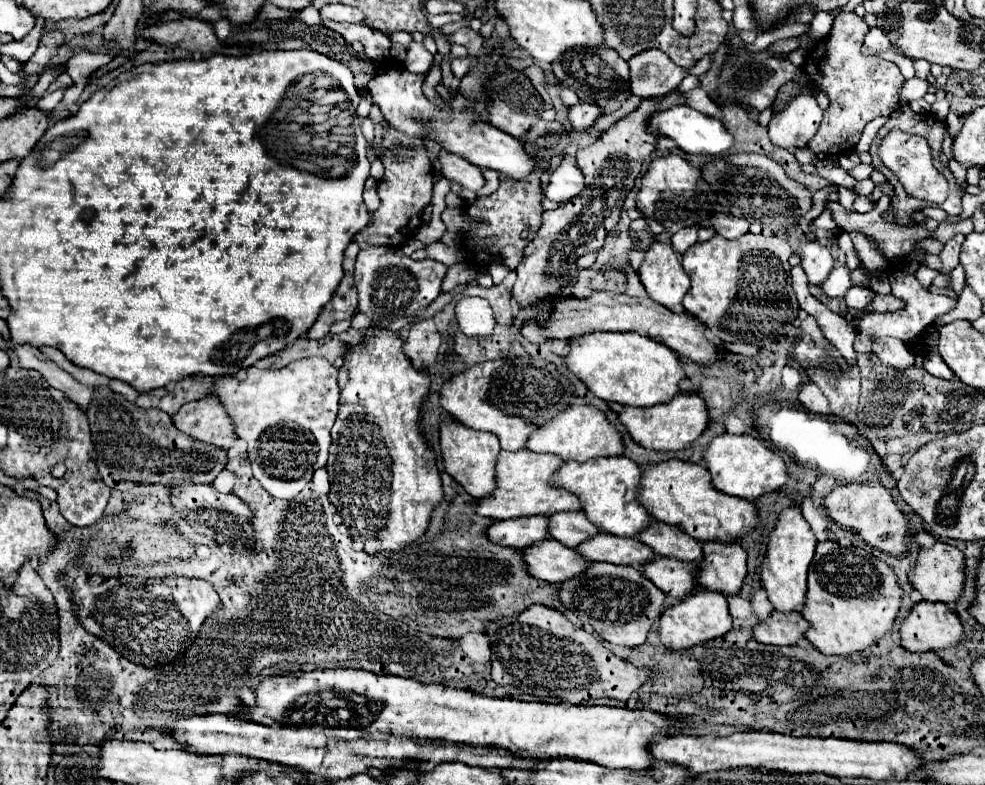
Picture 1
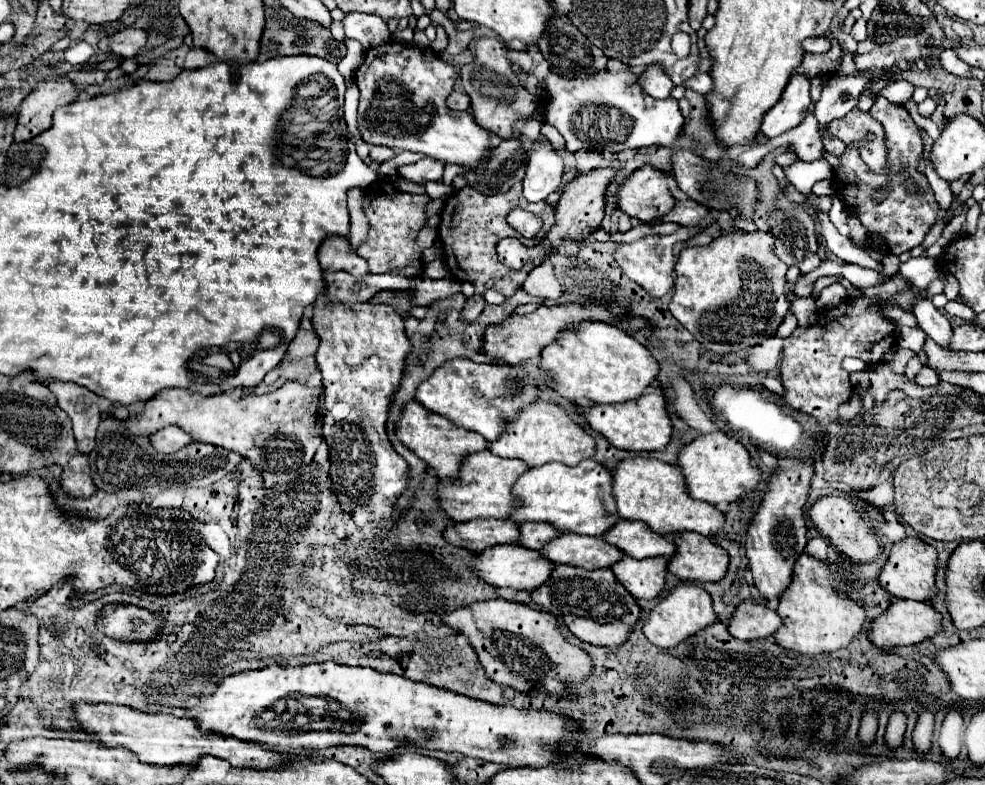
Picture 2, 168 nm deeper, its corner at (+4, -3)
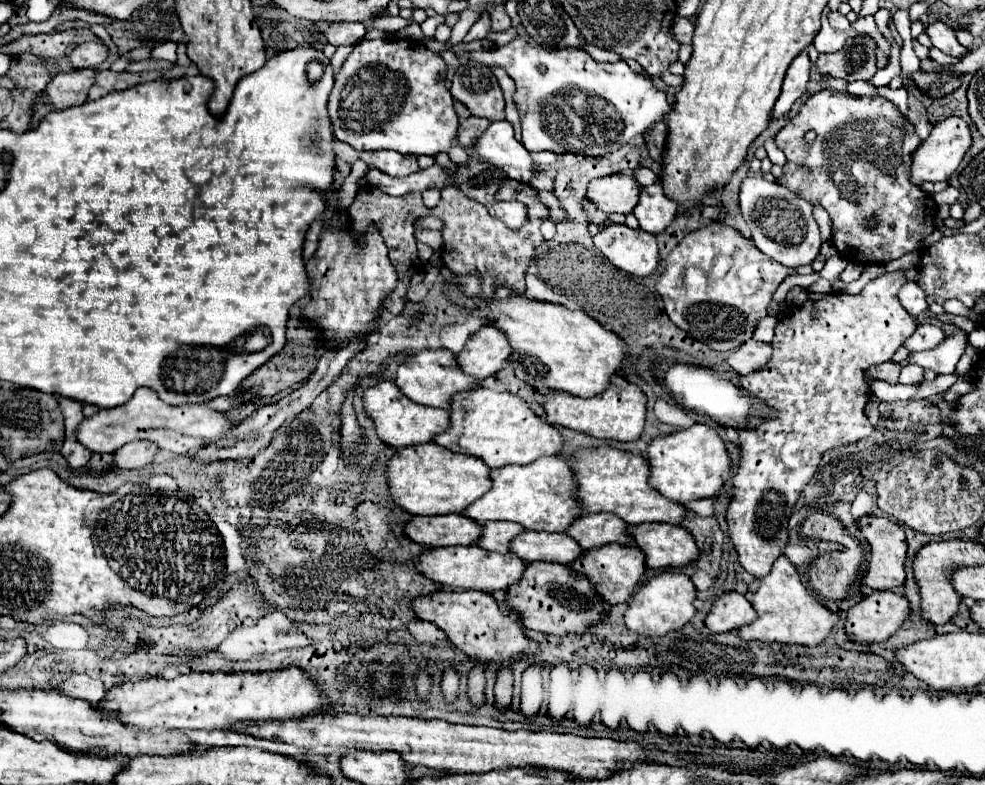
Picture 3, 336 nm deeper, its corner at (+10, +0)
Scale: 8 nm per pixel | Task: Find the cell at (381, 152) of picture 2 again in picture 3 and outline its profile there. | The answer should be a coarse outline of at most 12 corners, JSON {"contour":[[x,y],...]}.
{"contour":[[394,150],[360,152],[360,160],[390,176],[420,170],[410,154]]}

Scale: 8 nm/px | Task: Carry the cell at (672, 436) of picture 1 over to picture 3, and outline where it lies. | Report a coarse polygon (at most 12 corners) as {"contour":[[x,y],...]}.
{"contour":[[612,384],[592,398],[556,392],[550,424],[600,440],[632,442],[644,432],[646,394]]}

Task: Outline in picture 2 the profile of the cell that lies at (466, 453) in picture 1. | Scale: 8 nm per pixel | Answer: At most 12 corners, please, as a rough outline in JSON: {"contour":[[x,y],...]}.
{"contour":[[414,399],[396,437],[440,479],[486,447],[480,433],[450,423]]}

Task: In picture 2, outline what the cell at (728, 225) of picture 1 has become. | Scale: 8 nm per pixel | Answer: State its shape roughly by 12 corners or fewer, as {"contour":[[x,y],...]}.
{"contour":[[692,199],[676,201],[674,209],[654,223],[696,225],[708,209]]}

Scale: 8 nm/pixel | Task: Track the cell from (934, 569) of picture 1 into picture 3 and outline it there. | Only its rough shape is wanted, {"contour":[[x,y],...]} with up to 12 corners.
{"contour":[[860,518],[872,546],[864,586],[904,586],[904,528],[888,518]]}

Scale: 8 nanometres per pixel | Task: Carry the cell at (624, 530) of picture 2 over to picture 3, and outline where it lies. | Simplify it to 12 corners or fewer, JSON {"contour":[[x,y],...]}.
{"contour":[[584,514],[566,532],[584,550],[636,546],[614,514]]}

